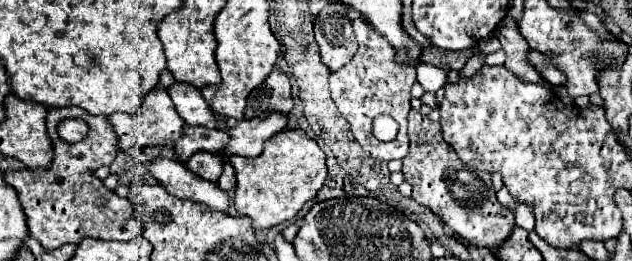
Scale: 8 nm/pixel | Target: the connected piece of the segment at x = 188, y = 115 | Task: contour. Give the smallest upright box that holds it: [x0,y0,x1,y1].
[169,82,217,128]

